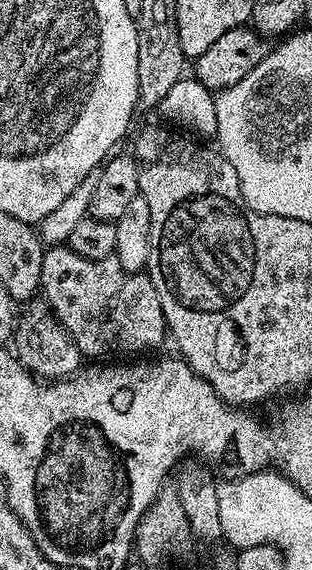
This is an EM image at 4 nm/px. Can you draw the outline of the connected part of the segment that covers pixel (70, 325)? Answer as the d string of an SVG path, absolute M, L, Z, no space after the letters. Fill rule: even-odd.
M69 245L49 247L42 256L40 294L60 325L72 336L78 351L87 359L106 360L109 354L146 356L149 350L167 341L164 308L160 308L160 296L156 296L149 273L125 270L120 260L113 256L104 260L88 260L70 250Z

